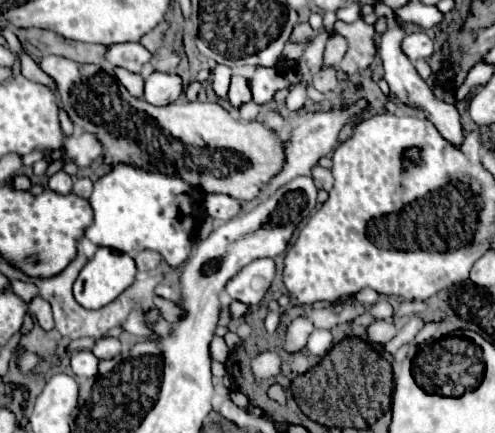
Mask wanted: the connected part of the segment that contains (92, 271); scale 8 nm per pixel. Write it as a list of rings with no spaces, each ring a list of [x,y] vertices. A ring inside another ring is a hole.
[[[99,248],[95,252],[95,256],[85,264],[85,268],[81,270],[75,286],[73,286],[73,296],[75,300],[83,306],[83,308],[103,308],[105,304],[113,302],[127,286],[131,286],[133,278],[135,278],[135,262],[129,254],[123,254],[119,250],[109,250],[109,248]]]

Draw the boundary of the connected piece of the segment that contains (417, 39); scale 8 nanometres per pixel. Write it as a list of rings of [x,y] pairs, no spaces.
[[[425,32],[409,34],[401,42],[401,50],[411,62],[417,62],[419,58],[427,58],[433,54],[433,40]]]

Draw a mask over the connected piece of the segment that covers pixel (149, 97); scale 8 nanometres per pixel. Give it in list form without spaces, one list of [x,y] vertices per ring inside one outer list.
[[[153,72],[145,80],[145,100],[155,106],[165,106],[175,102],[183,92],[183,82],[179,74]]]

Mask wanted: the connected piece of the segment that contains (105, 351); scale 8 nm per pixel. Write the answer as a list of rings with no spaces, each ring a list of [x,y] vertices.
[[[101,338],[95,348],[93,348],[93,354],[101,360],[109,360],[109,358],[115,358],[117,354],[121,352],[121,342],[115,340],[115,338]]]

